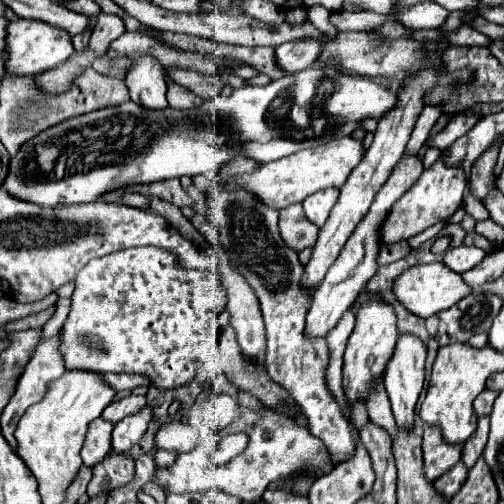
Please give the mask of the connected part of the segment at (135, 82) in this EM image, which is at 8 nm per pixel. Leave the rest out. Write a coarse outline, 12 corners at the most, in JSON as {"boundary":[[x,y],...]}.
{"boundary":[[137,57],[125,77],[131,101],[145,109],[169,107],[163,67]]}

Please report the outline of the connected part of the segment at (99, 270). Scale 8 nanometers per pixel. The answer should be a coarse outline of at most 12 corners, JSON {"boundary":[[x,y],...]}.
{"boundary":[[163,249],[89,261],[67,369],[189,383],[225,293]]}

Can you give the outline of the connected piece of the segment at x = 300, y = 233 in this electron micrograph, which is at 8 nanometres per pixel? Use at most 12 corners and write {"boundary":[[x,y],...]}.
{"boundary":[[301,203],[281,211],[279,229],[297,251],[317,241],[319,227],[305,217]]}

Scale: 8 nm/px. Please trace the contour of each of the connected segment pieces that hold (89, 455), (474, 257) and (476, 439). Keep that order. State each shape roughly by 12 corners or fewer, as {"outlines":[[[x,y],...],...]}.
{"outlines":[[[101,417],[89,425],[81,449],[93,467],[111,451],[113,427]],[[479,247],[449,249],[443,263],[465,273],[487,253]],[[489,417],[463,445],[461,461],[471,469],[481,457],[489,435]]]}

